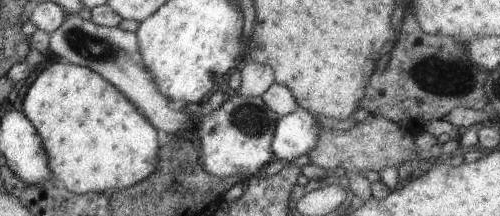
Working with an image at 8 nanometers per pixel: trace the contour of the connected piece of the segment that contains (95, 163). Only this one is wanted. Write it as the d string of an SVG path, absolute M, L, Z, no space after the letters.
M52 63L31 84L23 113L44 139L53 180L77 194L115 193L147 179L157 170L157 130L100 73L71 63Z

